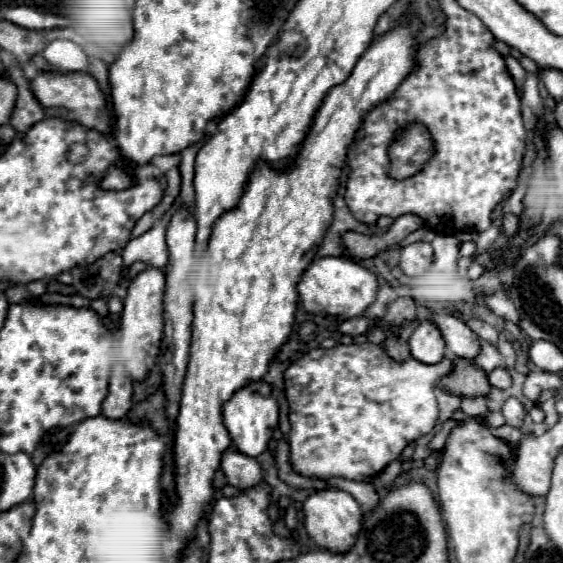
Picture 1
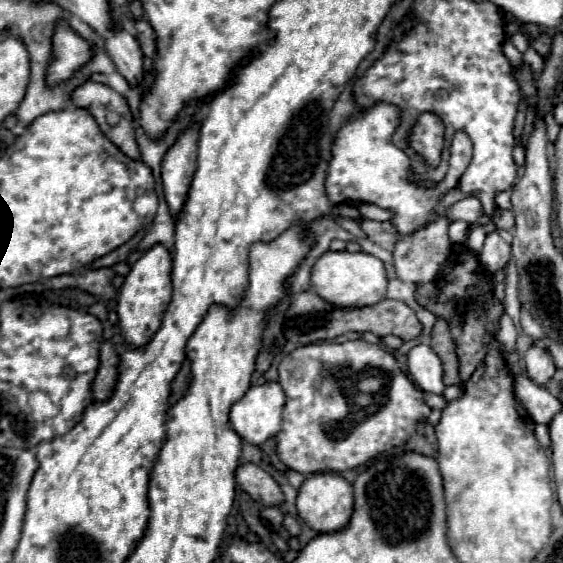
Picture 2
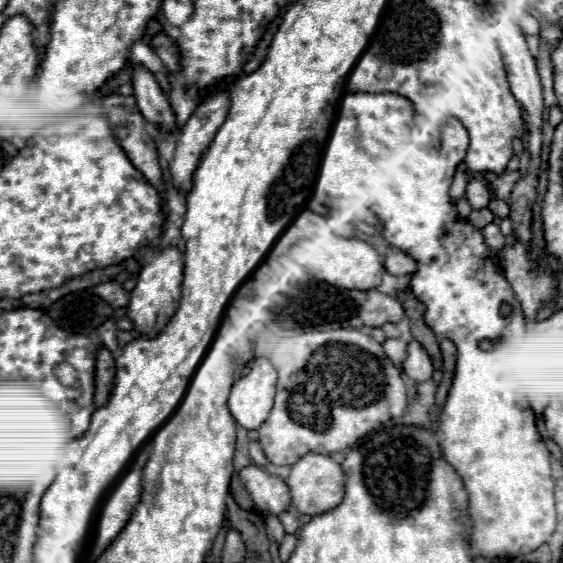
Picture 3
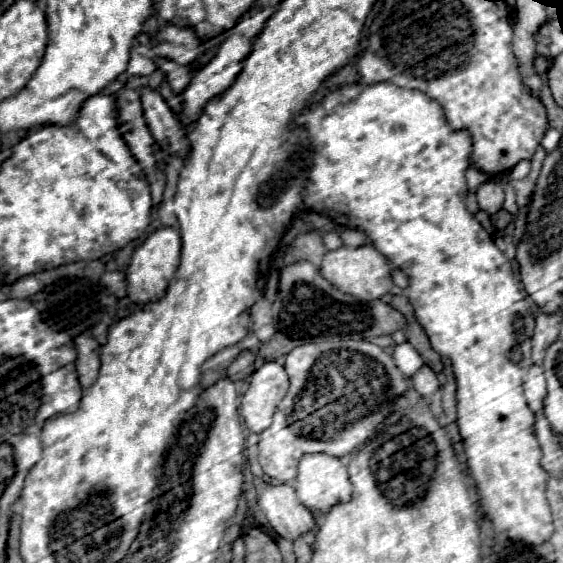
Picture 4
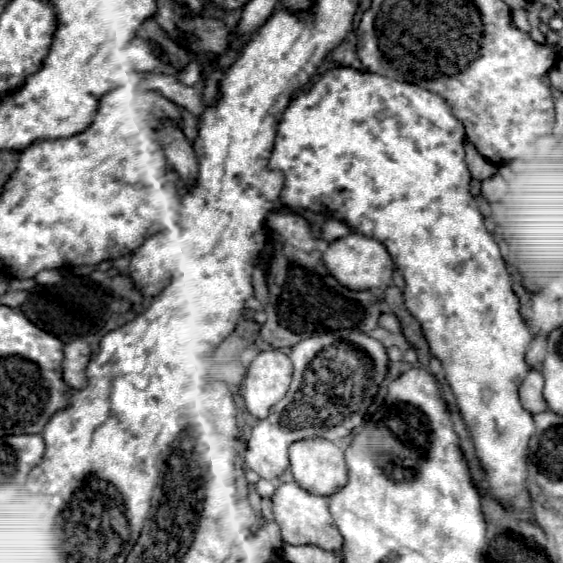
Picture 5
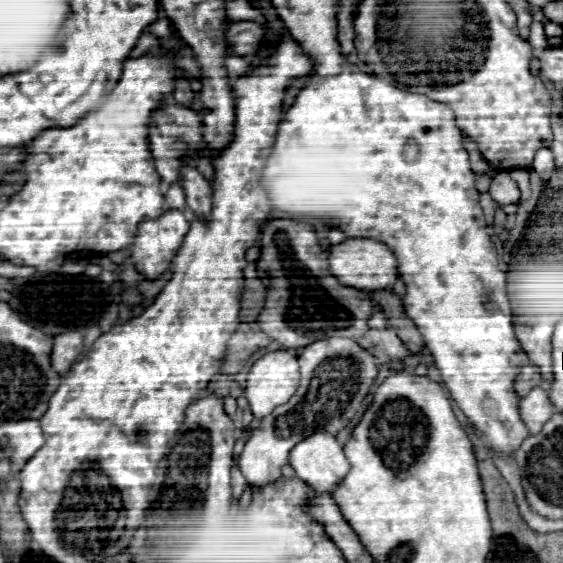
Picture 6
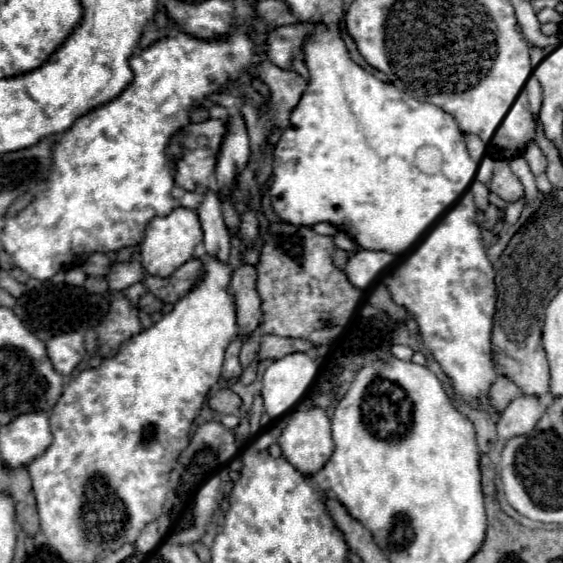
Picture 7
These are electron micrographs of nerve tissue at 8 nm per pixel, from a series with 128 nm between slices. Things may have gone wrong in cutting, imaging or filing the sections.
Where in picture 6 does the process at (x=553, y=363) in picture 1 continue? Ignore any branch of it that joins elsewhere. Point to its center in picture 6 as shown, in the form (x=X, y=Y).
(x=536, y=409)

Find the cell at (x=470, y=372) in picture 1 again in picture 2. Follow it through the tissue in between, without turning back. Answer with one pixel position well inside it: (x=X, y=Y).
(x=442, y=343)

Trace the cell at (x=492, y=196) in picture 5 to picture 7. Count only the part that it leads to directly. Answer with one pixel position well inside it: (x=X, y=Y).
(x=507, y=186)

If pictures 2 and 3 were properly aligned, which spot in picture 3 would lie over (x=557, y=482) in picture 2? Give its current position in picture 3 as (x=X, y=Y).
(x=556, y=475)

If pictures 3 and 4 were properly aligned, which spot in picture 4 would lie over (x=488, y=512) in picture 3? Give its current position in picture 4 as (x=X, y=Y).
(x=489, y=519)

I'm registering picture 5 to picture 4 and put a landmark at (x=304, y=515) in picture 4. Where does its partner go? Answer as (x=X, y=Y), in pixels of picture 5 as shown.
(x=302, y=509)

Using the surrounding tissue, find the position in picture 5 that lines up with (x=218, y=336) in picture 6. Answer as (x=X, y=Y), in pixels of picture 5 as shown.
(x=215, y=330)

